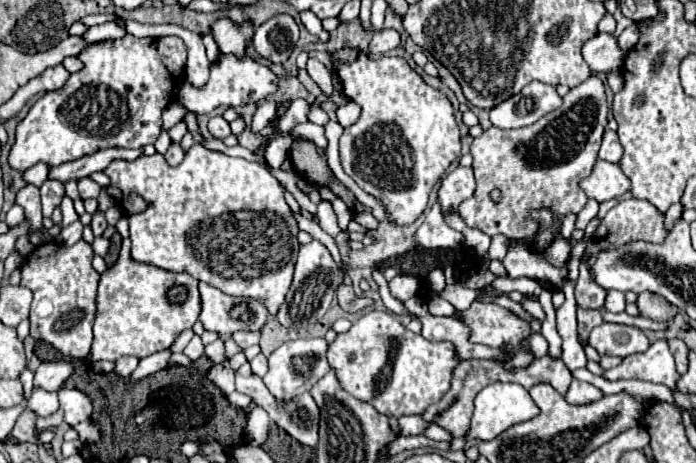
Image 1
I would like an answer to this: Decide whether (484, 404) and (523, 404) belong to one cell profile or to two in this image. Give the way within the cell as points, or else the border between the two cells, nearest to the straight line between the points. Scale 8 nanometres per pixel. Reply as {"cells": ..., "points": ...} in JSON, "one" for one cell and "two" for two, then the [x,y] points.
{"cells":"one","points":[[503,402]]}

